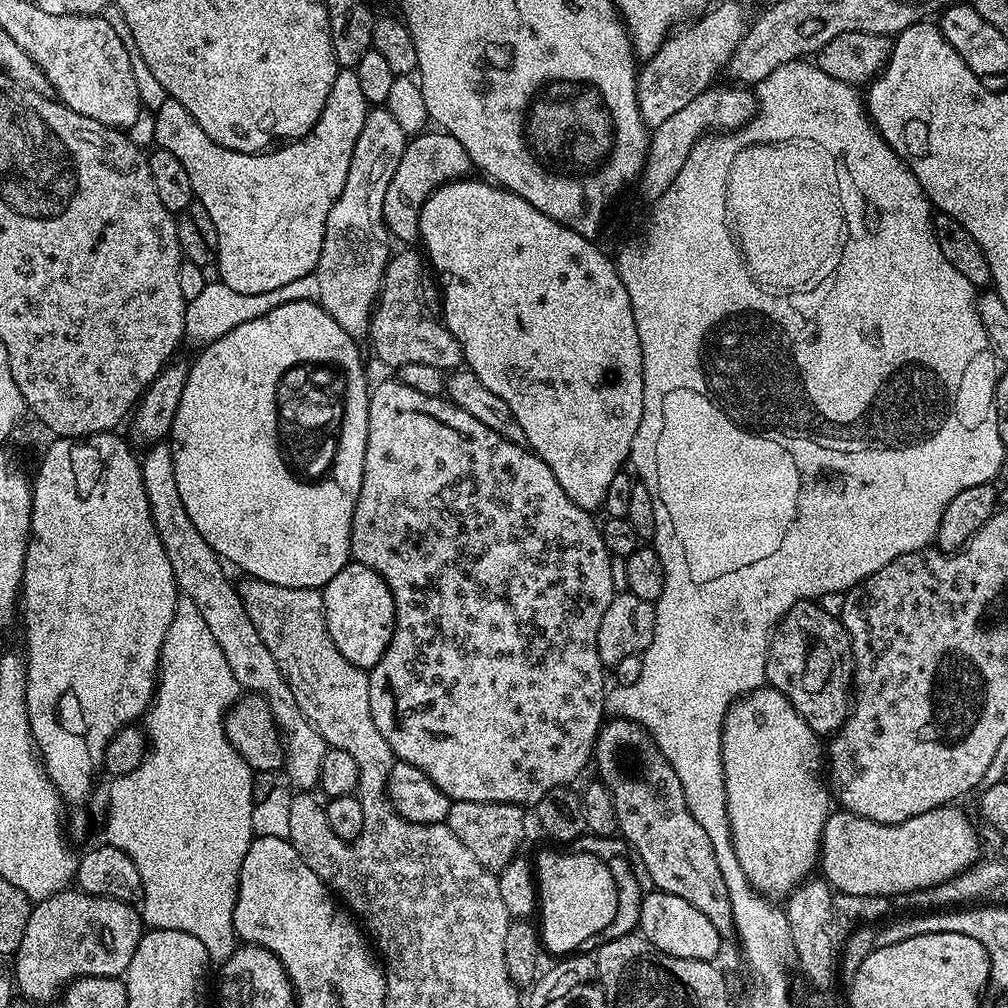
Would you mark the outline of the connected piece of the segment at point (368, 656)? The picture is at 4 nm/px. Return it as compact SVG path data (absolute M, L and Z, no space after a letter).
M350 562L330 578L322 591L326 626L330 638L334 638L334 646L342 650L342 658L346 658L346 662L371 670L382 654L386 654L386 646L390 646L396 625L396 607L387 582L366 565Z

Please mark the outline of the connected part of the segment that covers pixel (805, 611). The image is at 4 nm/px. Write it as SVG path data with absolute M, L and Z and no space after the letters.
M802 600L786 613L776 625L768 643L768 665L765 668L765 681L776 688L802 714L802 718L824 738L839 732L848 717L854 696L854 661L852 659L852 640L844 629L844 621L839 616L831 616L820 608L819 603Z

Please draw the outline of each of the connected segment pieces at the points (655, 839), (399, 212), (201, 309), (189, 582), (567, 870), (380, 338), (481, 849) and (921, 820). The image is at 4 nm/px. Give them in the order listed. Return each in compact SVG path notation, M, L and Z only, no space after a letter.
M609 719L596 736L594 768L595 764L600 771L599 783L608 787L612 795L619 835L624 835L632 843L631 851L646 862L655 887L686 898L690 906L702 910L714 922L719 932L731 933L729 883L718 870L714 846L710 846L706 830L694 822L678 774L674 774L674 768L666 762L647 730L632 720Z
M425 130L413 135L404 147L402 162L398 162L394 178L390 178L390 190L386 190L384 225L389 233L404 244L415 245L420 239L420 211L426 198L452 180L465 179L473 168L470 154L466 154L466 146L462 146L462 142L458 142L458 138L449 132Z
M315 273L298 278L297 281L288 282L285 286L278 286L275 290L268 290L263 294L241 294L231 289L230 286L226 286L225 283L210 283L196 298L185 303L185 339L188 342L196 342L198 346L206 346L229 333L236 326L253 321L254 318L260 318L263 314L277 309L278 306L296 301L319 303L320 298L319 283Z
M171 443L153 444L145 452L148 453L140 460L142 486L146 490L146 502L150 502L154 530L158 530L158 538L162 538L162 550L166 550L166 558L170 558L177 589L188 596L190 602L198 606L202 618L206 618L206 626L210 626L210 634L214 634L218 646L222 646L222 654L226 654L226 662L230 662L230 670L234 670L234 678L241 689L252 694L262 694L268 699L280 738L284 741L282 772L288 775L287 783L296 790L315 789L320 782L322 758L326 758L328 744L313 724L300 713L278 662L274 662L274 654L266 650L262 638L256 633L254 622L250 622L246 614L237 585L228 581L220 557L206 542L206 538L198 534L194 522L190 522L190 514L186 514L186 506L182 506L178 482L174 478Z
M544 852L537 860L534 860L534 871L536 874L536 882L538 885L538 931L543 947L548 948L552 952L564 952L560 954L572 954L585 943L586 945L592 941L594 934L598 934L602 930L606 930L606 926L610 926L610 922L614 918L614 914L618 910L618 890L614 886L614 878L610 878L610 870L608 869L607 859L595 856L592 852Z
M396 254L389 255L384 276L380 279L380 293L376 296L376 307L368 321L367 339L372 340L376 356L392 370L399 370L404 364L422 362L441 370L456 370L464 364L464 355L450 330L439 319L423 316L416 305L416 272L404 265Z
M454 800L446 823L458 842L462 842L484 868L499 874L510 861L517 859L519 852L516 851L524 840L524 812L519 804Z
M941 806L930 810L926 814L918 814L911 816L906 822L901 824L875 824L873 820L867 820L861 816L855 816L852 812L843 810L836 810L831 813L824 827L824 833L820 835L820 858L818 861L818 868L823 879L827 880L829 885L837 893L846 896L897 896L903 892L918 892L921 888L933 888L935 884L940 884L943 880L949 880L959 874L965 872L966 869L975 864L977 860L981 859L982 852L980 852L980 836L976 833L974 825L968 821L968 816L964 812L959 812L956 806Z

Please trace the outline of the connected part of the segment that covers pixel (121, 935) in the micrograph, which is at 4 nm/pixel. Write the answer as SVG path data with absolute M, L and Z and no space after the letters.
M81 890L56 892L45 900L35 901L26 922L26 930L22 934L22 942L14 953L14 984L19 995L37 1005L48 1004L55 996L57 999L61 995L65 986L83 976L123 977L142 935L142 916L134 909L136 908L131 903L112 900L110 897L91 896Z

